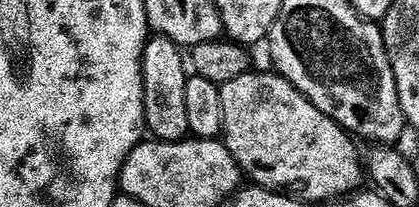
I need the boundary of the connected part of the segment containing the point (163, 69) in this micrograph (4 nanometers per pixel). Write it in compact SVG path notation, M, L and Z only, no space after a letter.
M159 36L149 37L142 52L142 92L144 93L144 125L147 133L154 138L177 142L179 138L189 137L190 131L186 124L186 58L181 47L171 42L169 38Z

